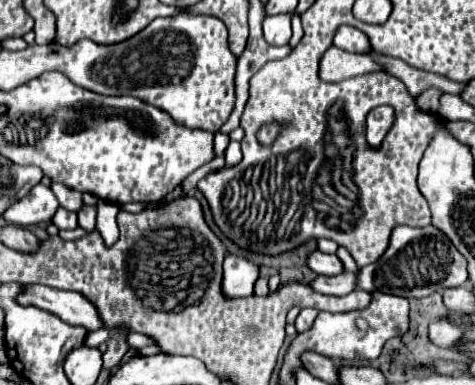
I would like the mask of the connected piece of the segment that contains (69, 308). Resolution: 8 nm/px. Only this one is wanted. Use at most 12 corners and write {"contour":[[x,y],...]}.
{"contour":[[27,285],[17,297],[89,333],[103,329],[99,311],[81,293]]}

